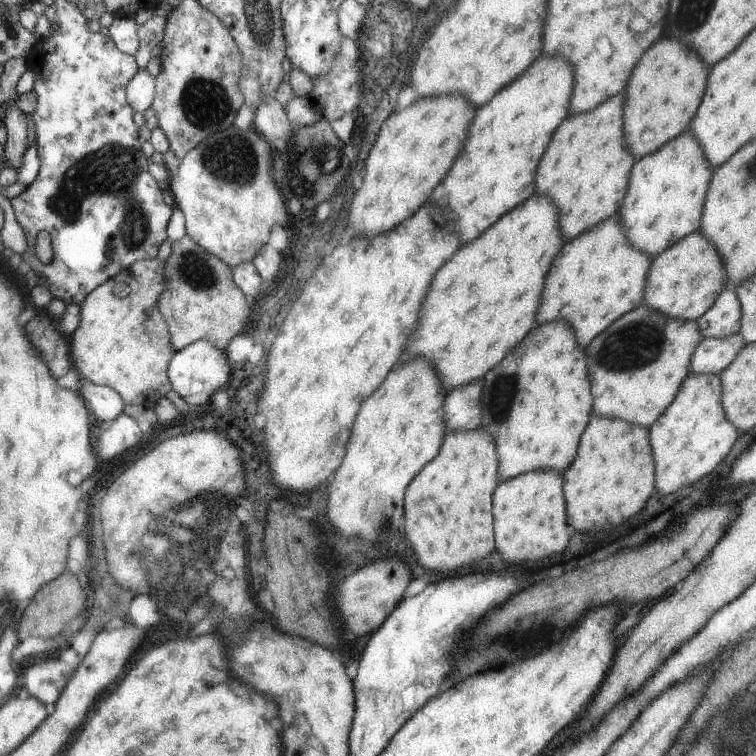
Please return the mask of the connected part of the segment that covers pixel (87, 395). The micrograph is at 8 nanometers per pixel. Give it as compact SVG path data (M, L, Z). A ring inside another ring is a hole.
M83 379L81 384L80 394L83 394L86 404L101 425L109 424L123 412L126 404L117 390L94 384L88 379Z

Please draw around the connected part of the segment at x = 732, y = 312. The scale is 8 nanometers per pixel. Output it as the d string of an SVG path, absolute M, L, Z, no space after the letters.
M728 287L697 321L704 337L724 338L739 332L741 316L741 302L735 289Z

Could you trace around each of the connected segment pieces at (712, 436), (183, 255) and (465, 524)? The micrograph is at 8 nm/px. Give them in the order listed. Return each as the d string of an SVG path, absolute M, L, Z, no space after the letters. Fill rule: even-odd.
M690 373L671 406L650 426L656 482L660 482L660 486L656 486L658 492L670 494L684 486L692 486L692 482L700 480L722 464L726 454L732 450L738 430L725 413L723 394L724 382L719 373Z
M188 233L173 241L171 254L166 260L167 284L160 300L160 310L169 324L176 351L200 339L208 339L225 349L244 330L250 318L250 308L244 291L232 280L232 269L224 264L223 259L204 250Z
M484 428L447 432L438 456L406 492L406 536L428 570L452 572L494 551L492 494L500 484L494 438Z

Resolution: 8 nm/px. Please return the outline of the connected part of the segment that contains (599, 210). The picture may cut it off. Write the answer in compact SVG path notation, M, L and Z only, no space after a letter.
M612 96L594 110L568 118L560 130L556 129L552 146L548 146L548 158L544 158L540 178L536 178L536 192L552 194L552 198L560 202L568 240L618 214L627 196L636 158L626 148L622 110L624 96Z

